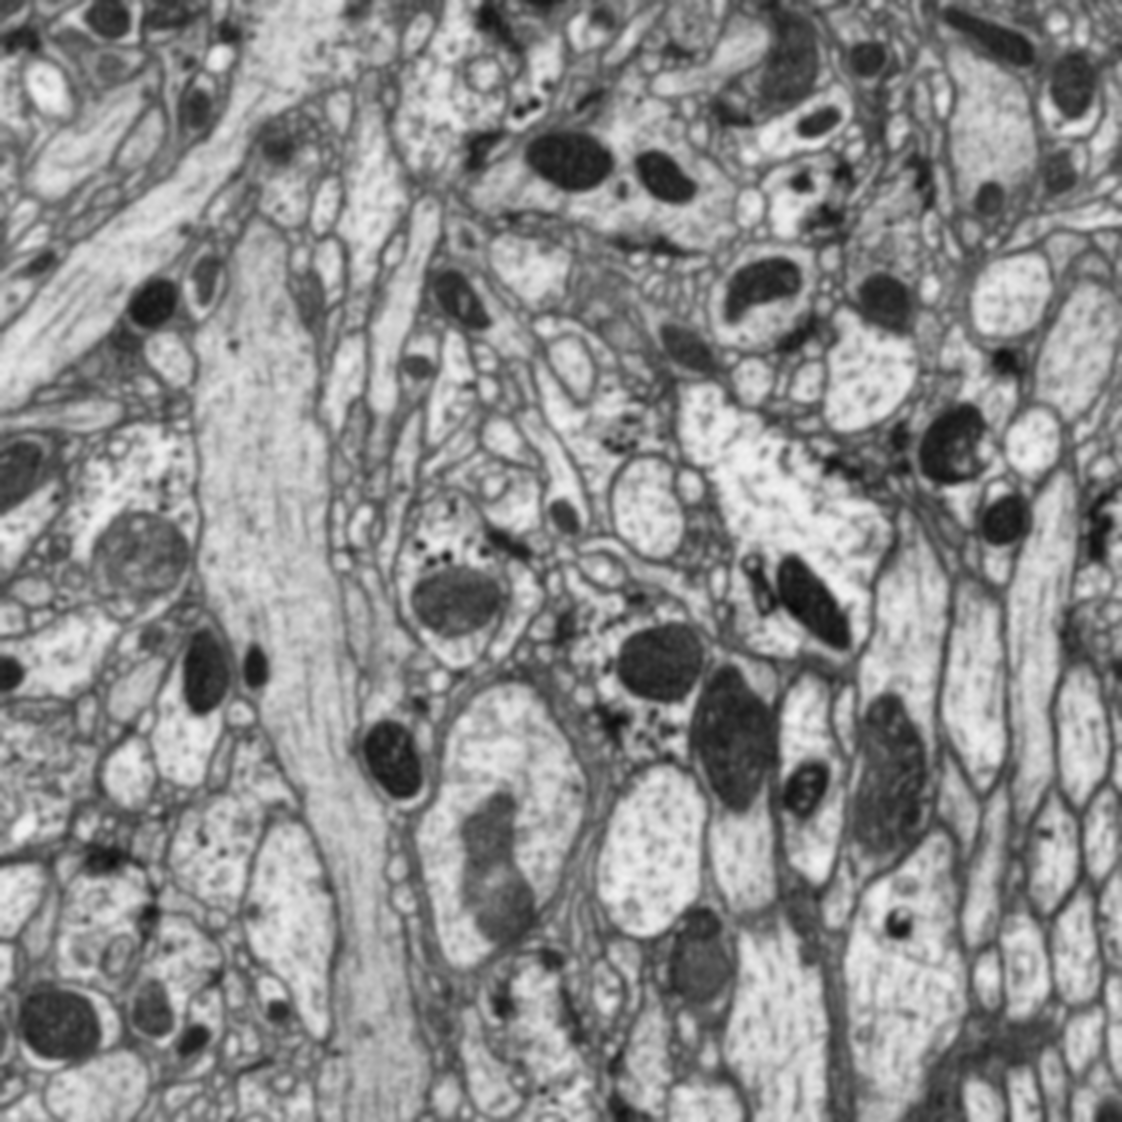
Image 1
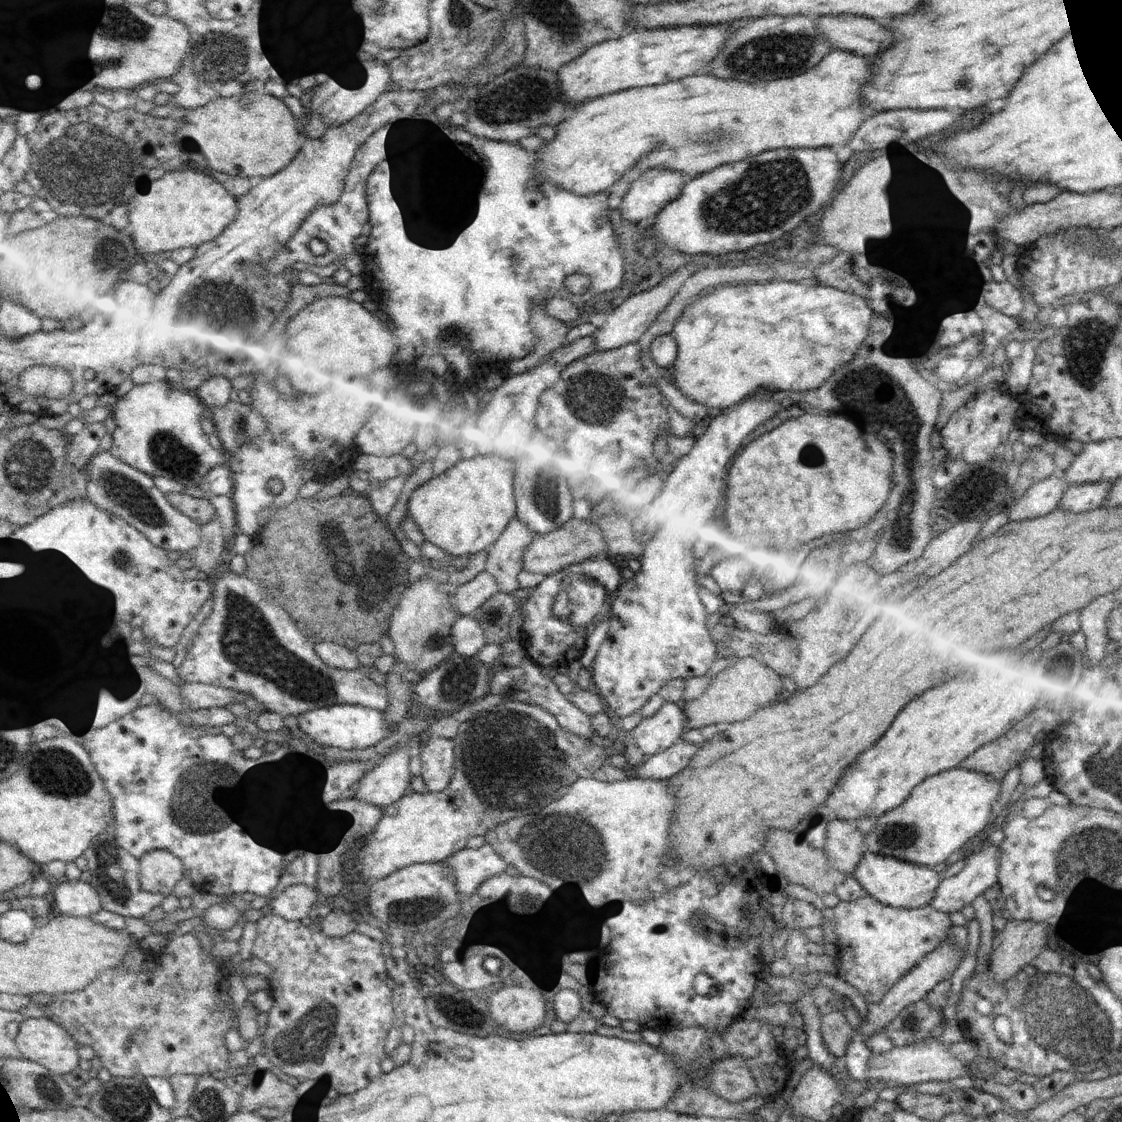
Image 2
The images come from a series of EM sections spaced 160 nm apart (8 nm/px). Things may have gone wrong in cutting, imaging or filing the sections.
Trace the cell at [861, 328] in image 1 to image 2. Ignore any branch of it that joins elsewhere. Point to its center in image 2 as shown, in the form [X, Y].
[337, 331]

